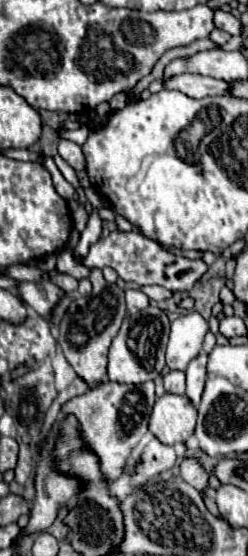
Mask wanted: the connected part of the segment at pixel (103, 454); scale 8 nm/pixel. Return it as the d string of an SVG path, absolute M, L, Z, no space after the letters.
M105 382L83 396L71 398L61 406L63 416L73 414L77 418L83 446L85 450L97 454L101 478L105 482L113 482L123 474L127 460L131 458L133 450L147 432L147 422L153 402L155 402L153 382L135 386L135 390L129 390L129 386L121 386L117 382Z

